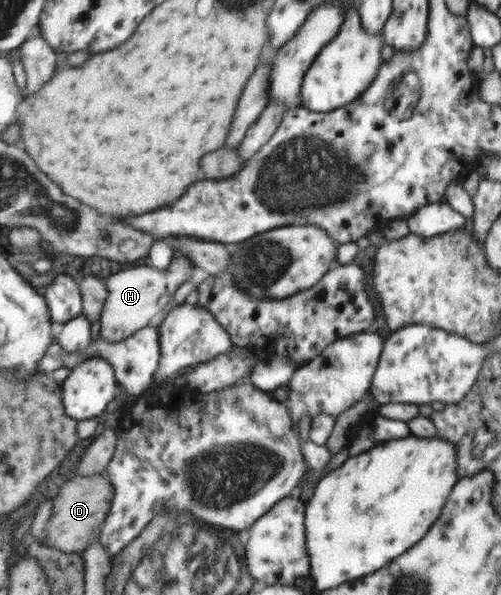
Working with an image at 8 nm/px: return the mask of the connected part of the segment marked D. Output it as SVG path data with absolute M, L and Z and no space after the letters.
M106 472L90 477L67 478L52 501L52 514L44 530L47 546L62 552L82 554L106 525L115 498L114 491L115 486Z

